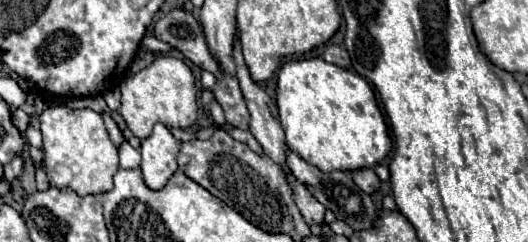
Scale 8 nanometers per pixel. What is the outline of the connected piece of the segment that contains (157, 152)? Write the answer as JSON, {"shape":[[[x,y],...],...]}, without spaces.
{"shape":[[[157,124],[149,138],[141,142],[141,172],[151,190],[161,190],[177,172],[177,154],[181,142],[163,124]]]}

